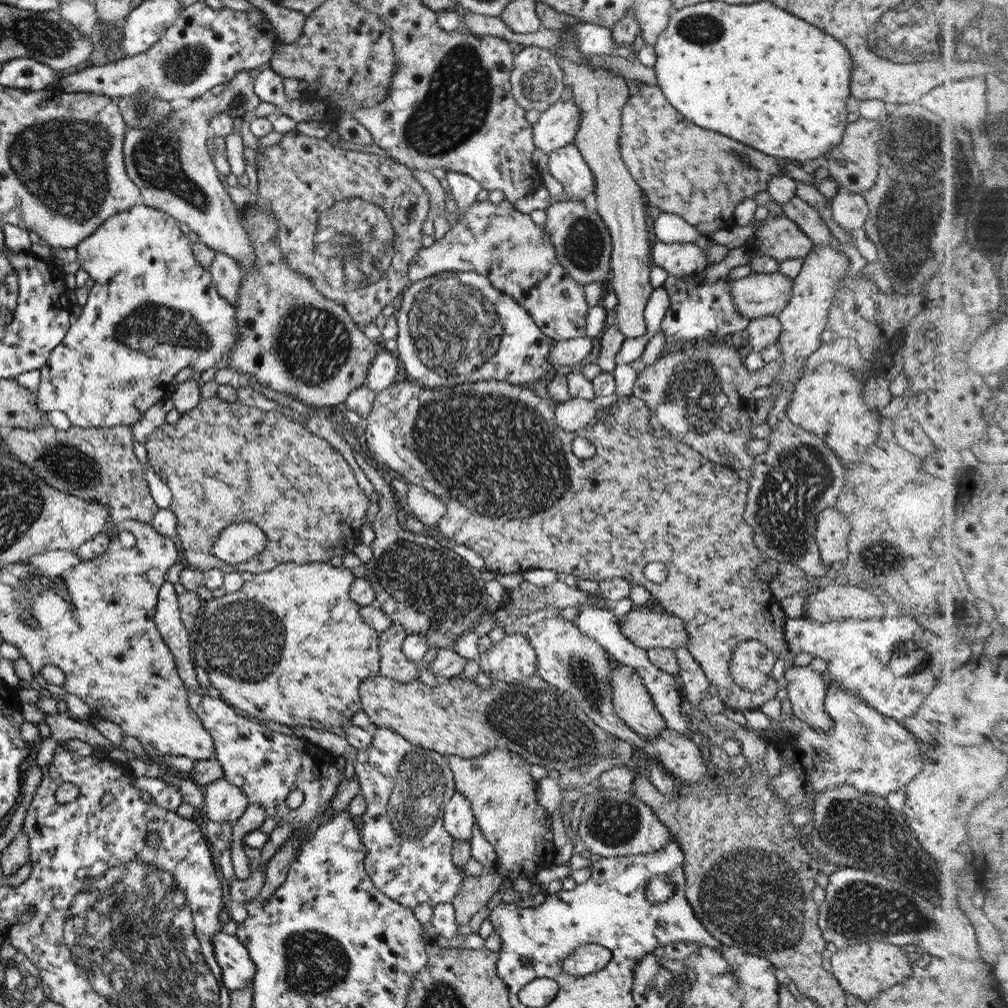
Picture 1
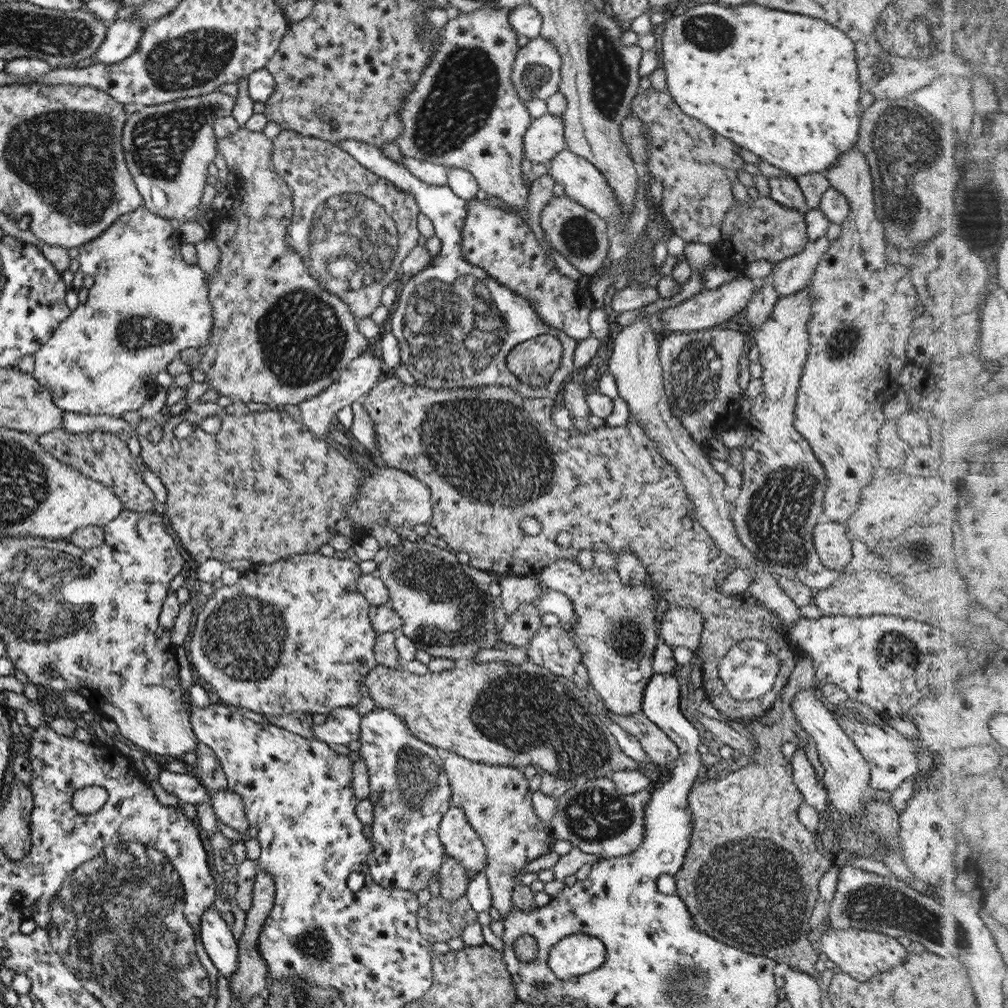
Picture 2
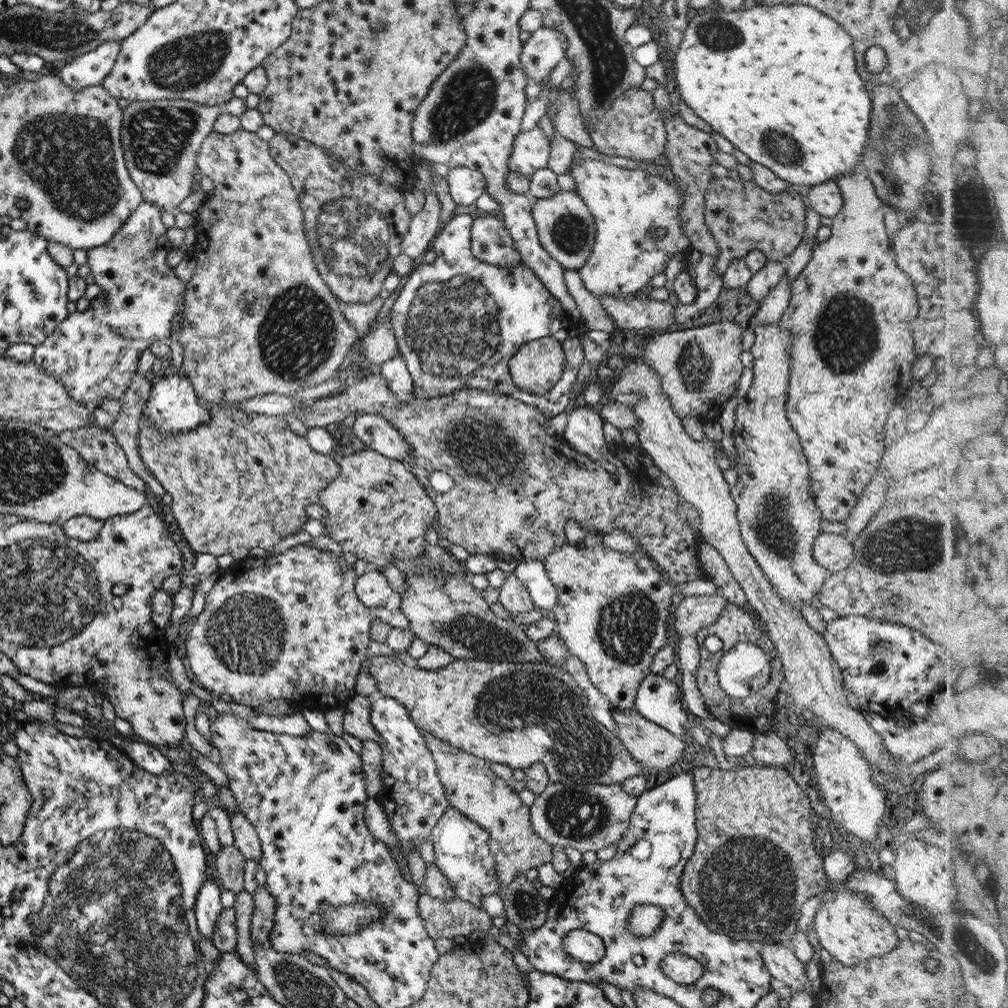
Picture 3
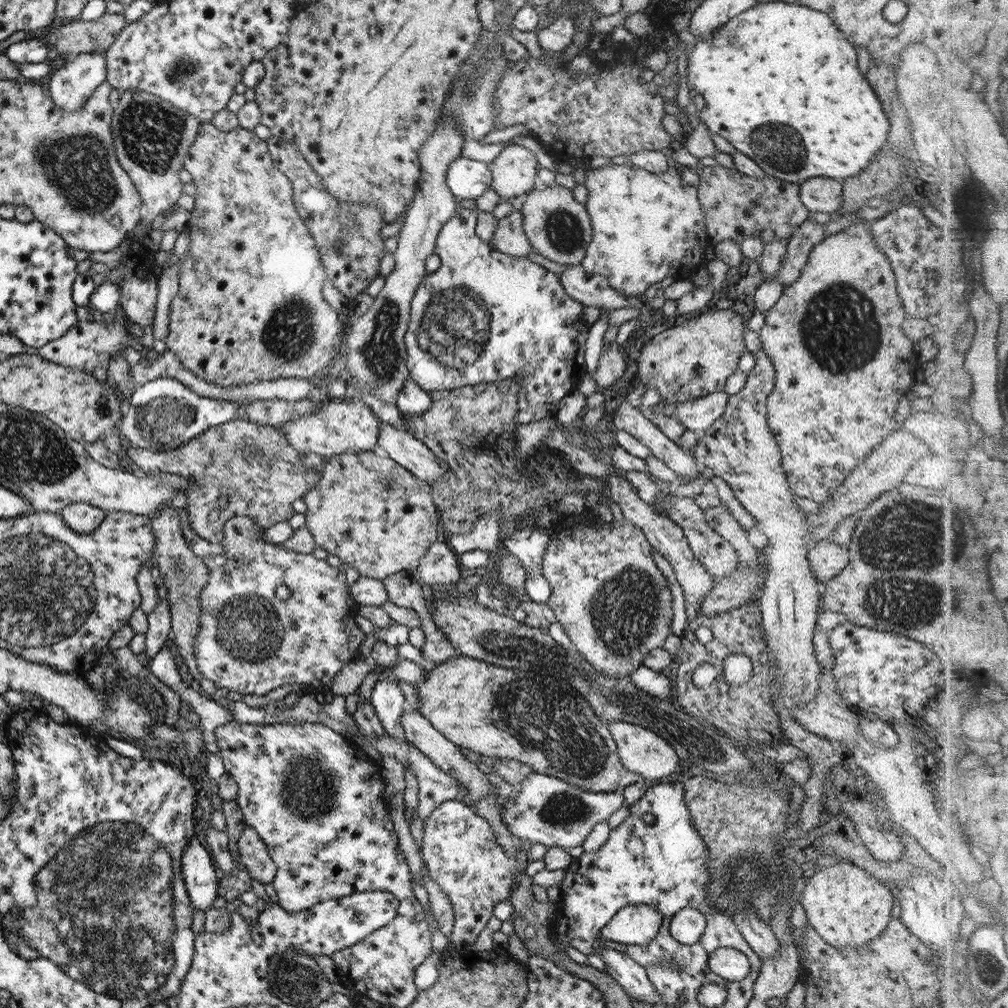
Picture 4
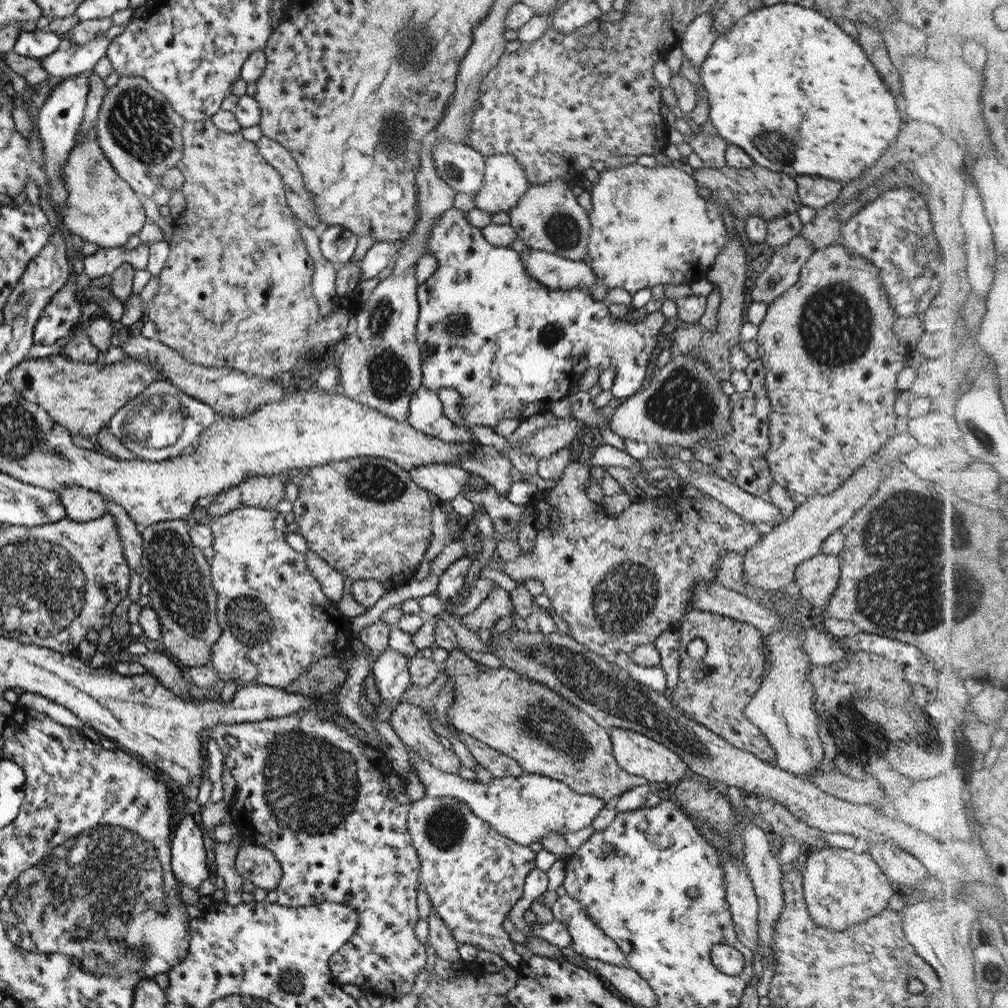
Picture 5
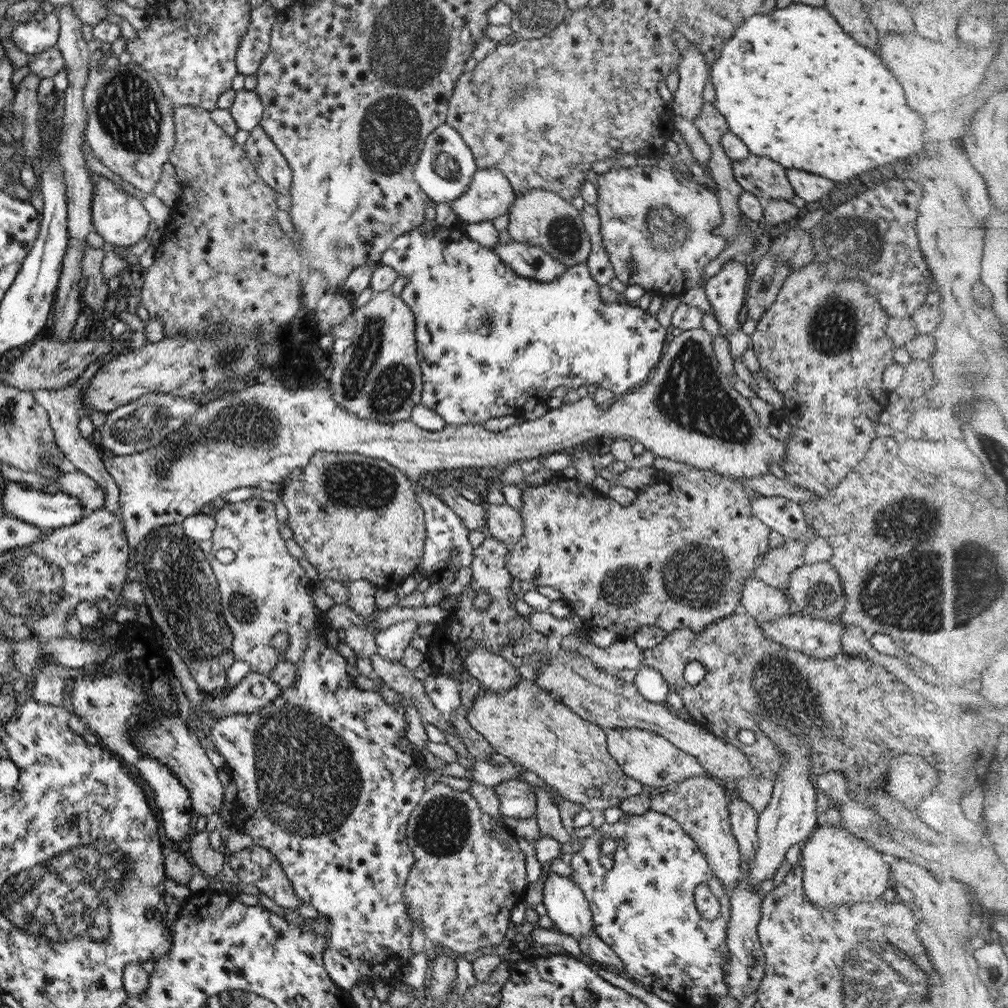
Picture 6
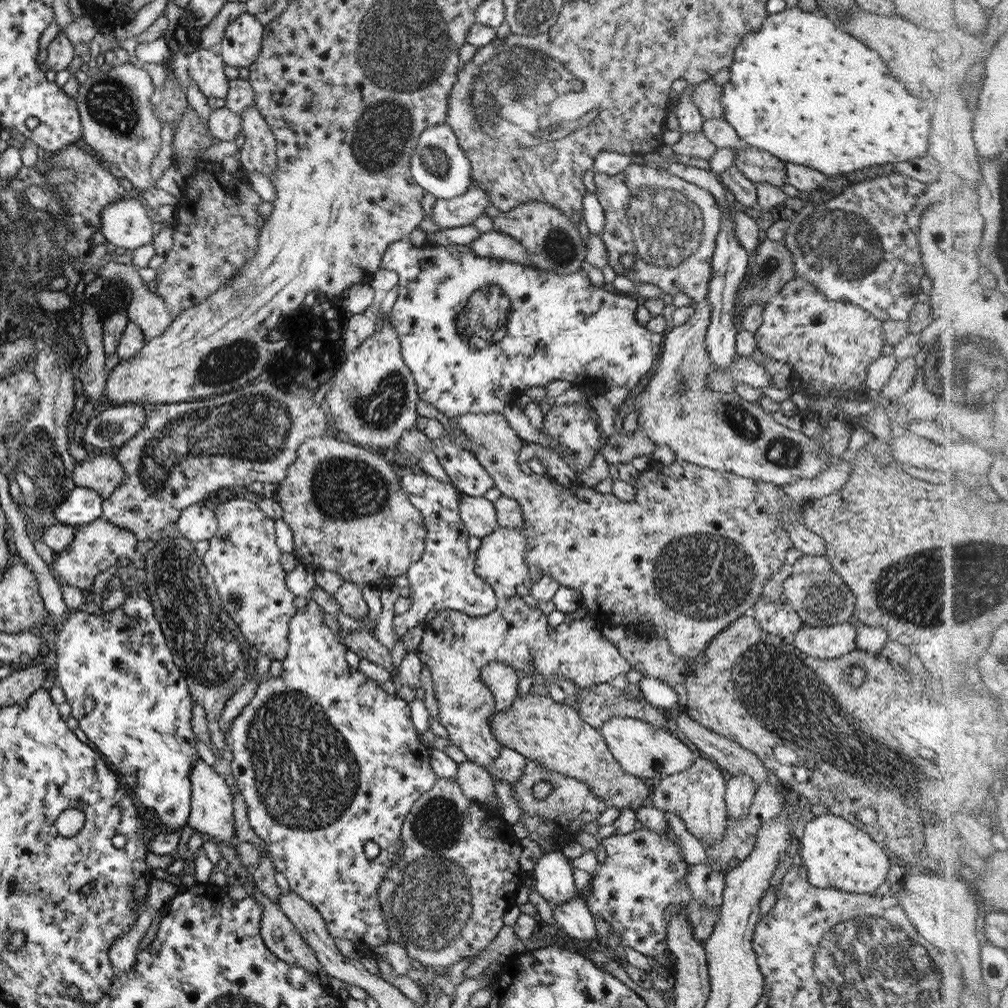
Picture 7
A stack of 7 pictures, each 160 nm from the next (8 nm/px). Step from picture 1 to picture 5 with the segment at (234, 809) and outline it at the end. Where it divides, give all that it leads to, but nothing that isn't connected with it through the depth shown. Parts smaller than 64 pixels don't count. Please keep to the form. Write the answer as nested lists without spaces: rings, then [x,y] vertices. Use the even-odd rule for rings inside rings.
[[[248,836],[240,837],[234,867],[243,881],[249,880],[255,887],[267,891],[276,888],[282,875],[281,867],[273,853]]]

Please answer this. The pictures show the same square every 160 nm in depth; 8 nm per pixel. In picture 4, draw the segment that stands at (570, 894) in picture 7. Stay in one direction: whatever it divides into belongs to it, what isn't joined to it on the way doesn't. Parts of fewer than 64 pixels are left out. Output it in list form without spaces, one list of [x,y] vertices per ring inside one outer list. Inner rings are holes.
[[[604,946],[595,954],[604,962],[605,972],[617,982],[628,998],[665,1006],[659,993],[646,977],[645,969],[633,962],[626,954]]]

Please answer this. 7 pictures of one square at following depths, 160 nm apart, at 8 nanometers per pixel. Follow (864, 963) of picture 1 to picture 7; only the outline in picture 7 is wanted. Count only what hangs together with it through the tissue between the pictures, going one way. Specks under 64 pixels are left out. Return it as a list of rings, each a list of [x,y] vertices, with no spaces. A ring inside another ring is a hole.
[[[829,813],[815,816],[804,826],[798,846],[801,848],[800,861],[806,868],[807,882],[811,886],[873,895],[875,888],[884,882],[891,855],[865,832]]]

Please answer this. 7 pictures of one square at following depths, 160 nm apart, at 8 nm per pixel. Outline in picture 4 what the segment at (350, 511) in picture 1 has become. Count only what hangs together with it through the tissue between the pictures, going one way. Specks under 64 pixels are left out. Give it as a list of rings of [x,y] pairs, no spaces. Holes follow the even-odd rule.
[[[236,418],[221,425],[209,428],[196,438],[180,444],[177,448],[156,451],[151,449],[138,449],[131,446],[126,450],[126,456],[120,460],[125,465],[129,459],[139,470],[147,474],[158,474],[168,472],[188,478],[194,485],[182,490],[182,506],[187,512],[188,523],[193,532],[210,544],[220,544],[223,540],[223,525],[234,516],[248,516],[260,528],[269,528],[276,522],[288,521],[294,511],[291,502],[302,498],[304,494],[313,488],[319,480],[321,467],[308,469],[303,467],[304,456],[291,446],[291,443],[281,436],[277,427],[259,426],[253,422],[247,422],[243,418]],[[248,448],[258,448],[262,452],[258,457],[250,453]]]

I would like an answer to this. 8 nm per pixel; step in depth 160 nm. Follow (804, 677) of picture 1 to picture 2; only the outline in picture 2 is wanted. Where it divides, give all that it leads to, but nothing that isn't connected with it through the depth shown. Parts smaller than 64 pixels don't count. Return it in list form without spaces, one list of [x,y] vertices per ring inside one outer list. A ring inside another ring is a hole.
[[[817,685],[797,692],[790,702],[791,710],[798,722],[798,726],[814,742],[818,754],[819,766],[823,768],[821,784],[826,792],[830,806],[843,812],[851,818],[863,818],[863,804],[865,799],[870,799],[872,793],[869,790],[869,768],[863,760],[859,751],[855,748],[854,742],[846,736],[843,729],[832,718],[832,713],[823,705],[823,699],[818,693]]]

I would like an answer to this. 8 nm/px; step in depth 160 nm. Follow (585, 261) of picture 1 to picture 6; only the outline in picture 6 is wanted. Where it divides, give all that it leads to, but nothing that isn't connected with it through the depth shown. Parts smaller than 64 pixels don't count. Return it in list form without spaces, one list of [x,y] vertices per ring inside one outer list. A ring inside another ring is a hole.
[[[543,189],[528,190],[525,194],[514,197],[507,213],[506,230],[512,241],[539,247],[566,267],[586,260],[589,237],[582,225],[580,213],[558,194]]]

